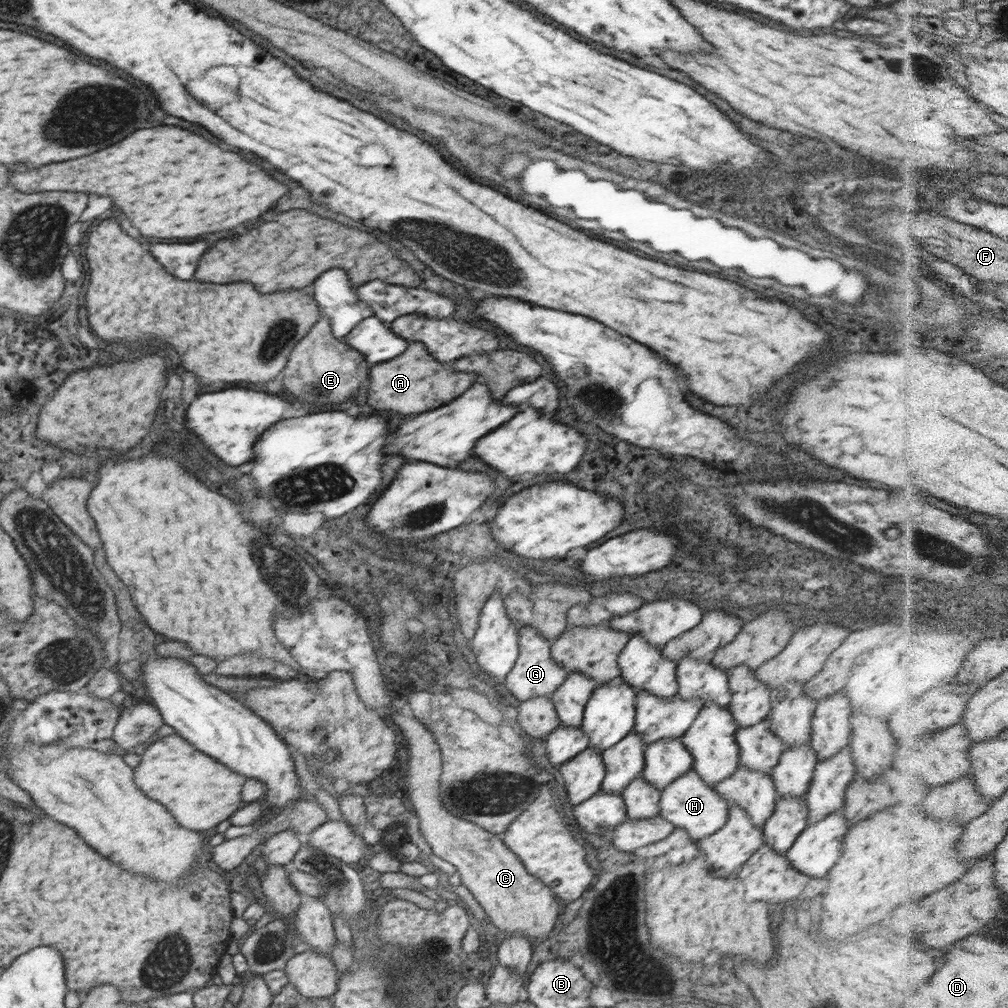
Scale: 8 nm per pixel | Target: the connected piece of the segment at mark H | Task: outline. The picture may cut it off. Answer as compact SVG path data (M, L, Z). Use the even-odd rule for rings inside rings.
M691 769L661 791L659 814L674 827L683 828L691 840L697 843L698 840L718 832L726 824L729 813L727 804L728 802Z

